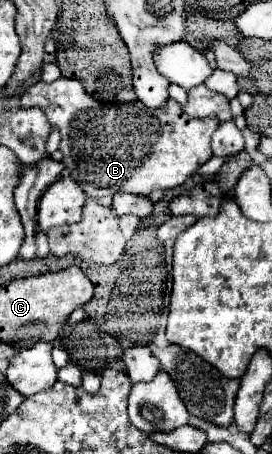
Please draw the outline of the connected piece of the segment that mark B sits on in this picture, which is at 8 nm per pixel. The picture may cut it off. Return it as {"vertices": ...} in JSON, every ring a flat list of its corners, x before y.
{"vertices":[[59,77,53,83,37,81,21,95,21,107,39,107,51,127,61,133,59,151,63,153,63,163,71,171,71,179,77,181,89,197,115,193,149,195,157,189,173,189,211,159,211,135,219,127,217,117,187,117,173,99,169,99,163,109,149,109,141,105,141,101,103,103,77,111,57,105,55,87,75,85,81,83,67,77]]}

